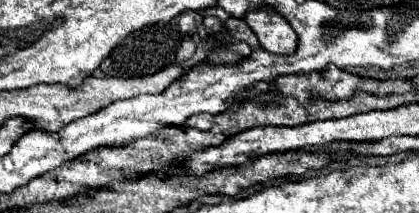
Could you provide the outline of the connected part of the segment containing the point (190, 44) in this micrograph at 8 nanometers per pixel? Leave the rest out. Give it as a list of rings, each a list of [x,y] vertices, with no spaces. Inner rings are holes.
[[[186,37],[186,41],[180,45],[180,49],[178,49],[178,55],[176,55],[176,61],[186,61],[186,59],[190,59],[192,55],[194,55],[194,51],[196,51],[196,45],[194,45],[194,41],[190,39],[190,37]]]

